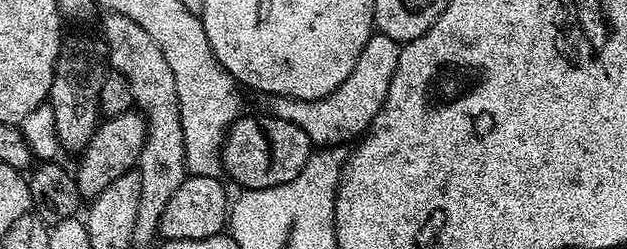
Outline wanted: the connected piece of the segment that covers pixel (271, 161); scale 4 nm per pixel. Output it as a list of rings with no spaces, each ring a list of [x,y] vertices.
[[[242,114],[225,132],[225,141],[221,145],[223,171],[238,183],[238,188],[258,191],[295,181],[309,160],[311,144],[299,125],[291,125],[291,121],[282,119],[264,118]]]

